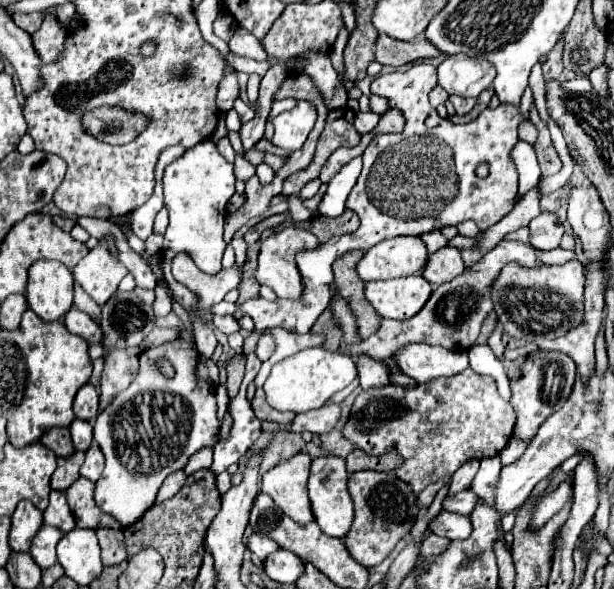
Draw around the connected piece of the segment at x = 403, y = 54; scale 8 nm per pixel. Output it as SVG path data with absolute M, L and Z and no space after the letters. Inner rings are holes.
M379 35L377 45L375 45L375 59L381 65L407 65L413 63L417 59L425 59L425 57L439 57L443 55L435 45L431 45L431 41L423 39L415 39L415 41L399 41L387 35Z

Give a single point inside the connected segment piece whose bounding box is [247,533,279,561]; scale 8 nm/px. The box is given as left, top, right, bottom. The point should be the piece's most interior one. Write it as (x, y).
(262, 546)

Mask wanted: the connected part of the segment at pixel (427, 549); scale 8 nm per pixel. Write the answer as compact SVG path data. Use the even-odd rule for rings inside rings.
M439 535L427 537L427 539L423 541L423 545L421 545L421 557L423 557L425 561L431 561L433 557L443 555L443 553L447 551L449 543L451 543L451 541L449 541L447 537L439 537Z

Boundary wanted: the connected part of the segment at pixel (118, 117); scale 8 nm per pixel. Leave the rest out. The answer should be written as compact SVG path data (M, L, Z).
M99 107L85 113L83 125L99 141L123 145L133 141L147 127L147 119L139 117L139 113L127 113L125 109Z

